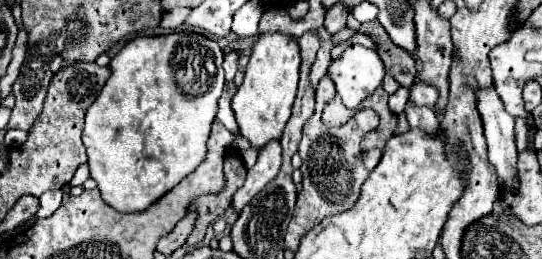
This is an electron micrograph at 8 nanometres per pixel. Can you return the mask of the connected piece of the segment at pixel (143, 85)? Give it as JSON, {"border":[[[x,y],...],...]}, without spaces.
{"border":[[[184,32],[184,34],[168,34],[168,36],[142,36],[142,38],[136,38],[132,42],[128,42],[118,54],[116,58],[112,58],[110,62],[110,70],[112,70],[112,76],[108,78],[108,82],[104,84],[104,88],[100,90],[98,98],[94,100],[94,104],[88,108],[88,114],[86,114],[86,128],[84,128],[84,134],[82,134],[82,140],[84,140],[84,146],[88,150],[88,168],[90,168],[90,178],[96,180],[98,184],[98,190],[102,194],[102,200],[114,208],[116,212],[142,212],[146,210],[148,206],[152,206],[156,200],[160,200],[166,192],[170,192],[176,184],[182,182],[182,178],[186,178],[188,174],[192,174],[198,164],[206,158],[206,142],[210,138],[210,128],[212,128],[212,122],[216,118],[216,112],[218,112],[218,98],[224,90],[224,70],[222,70],[222,50],[220,46],[216,44],[216,40],[210,40],[210,38],[204,38],[200,34],[192,34],[192,32]]]}

